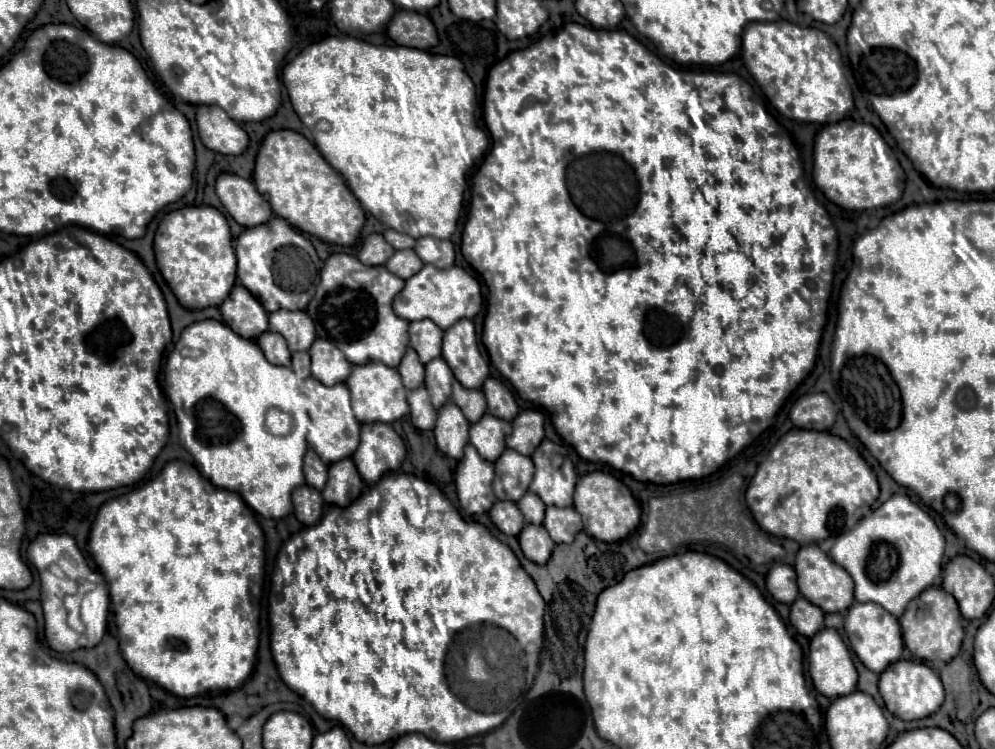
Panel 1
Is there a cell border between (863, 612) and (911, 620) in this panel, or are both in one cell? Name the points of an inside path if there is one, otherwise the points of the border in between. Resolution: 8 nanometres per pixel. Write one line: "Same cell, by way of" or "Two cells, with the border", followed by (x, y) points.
Two cells, with the border (899, 618), (899, 624), (901, 627), (901, 634), (903, 644), (905, 645), (905, 651)

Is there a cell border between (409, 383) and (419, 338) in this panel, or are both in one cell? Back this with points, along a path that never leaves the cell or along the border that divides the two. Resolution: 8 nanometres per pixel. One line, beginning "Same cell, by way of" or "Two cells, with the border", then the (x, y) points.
Two cells, with the border (409, 346), (412, 346), (418, 352), (418, 357), (420, 358), (420, 361), (423, 364), (425, 364)

